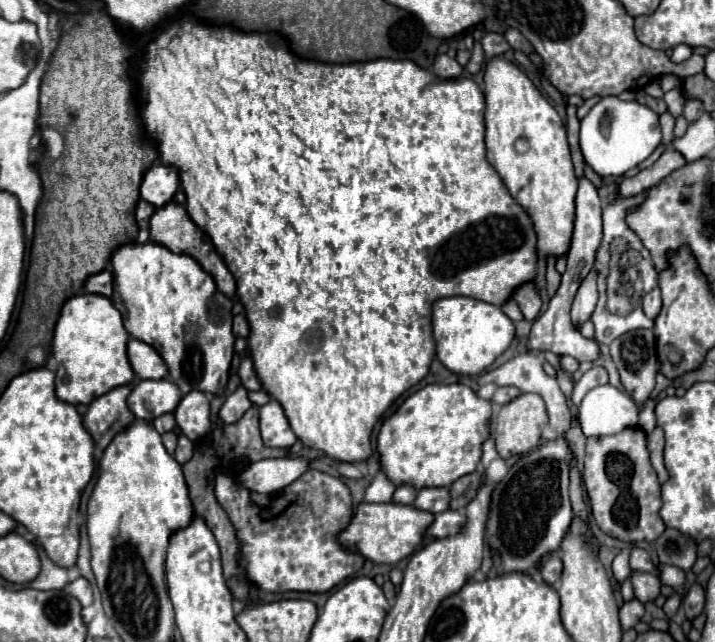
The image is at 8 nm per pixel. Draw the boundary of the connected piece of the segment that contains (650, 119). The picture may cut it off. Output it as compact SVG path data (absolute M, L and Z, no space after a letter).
M603 96L581 120L581 152L585 156L585 162L601 178L607 176L619 178L625 172L637 168L653 154L653 150L659 144L661 144L659 114L655 114L651 108L635 100Z

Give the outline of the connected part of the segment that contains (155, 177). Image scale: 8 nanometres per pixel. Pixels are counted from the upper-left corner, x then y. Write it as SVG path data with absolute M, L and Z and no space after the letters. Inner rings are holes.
M153 164L153 168L149 168L149 172L145 174L145 180L141 184L141 198L149 200L149 204L161 208L167 202L171 202L177 188L179 188L177 168L167 166L167 164Z

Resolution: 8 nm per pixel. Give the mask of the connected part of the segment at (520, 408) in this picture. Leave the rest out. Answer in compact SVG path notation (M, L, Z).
M521 394L515 400L511 400L509 404L501 406L495 416L493 416L493 424L491 424L491 434L495 438L497 444L497 452L503 460L515 456L515 454L525 454L531 448L535 448L539 444L541 438L541 430L543 426L549 422L547 418L547 410L545 410L545 402L541 396L537 394Z

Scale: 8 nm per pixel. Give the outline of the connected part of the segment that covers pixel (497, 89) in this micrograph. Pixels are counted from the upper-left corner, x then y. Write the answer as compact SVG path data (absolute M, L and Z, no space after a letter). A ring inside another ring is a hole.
M493 56L485 60L485 144L487 144L487 160L501 174L507 184L511 196L529 212L535 232L537 232L537 248L539 254L565 254L573 236L573 216L575 216L575 192L577 192L577 176L573 170L569 144L565 136L565 124L557 110L549 104L549 100L539 92L539 88L531 82L531 78L513 62L503 56ZM517 140L527 140L529 150L519 154L513 146Z

